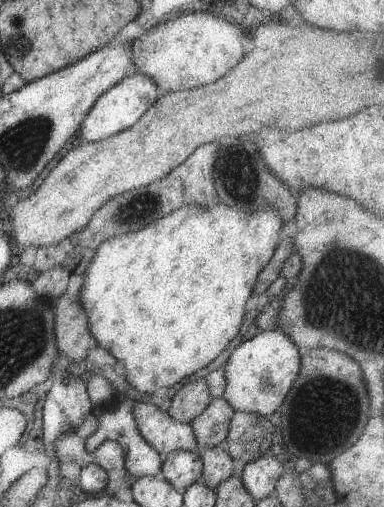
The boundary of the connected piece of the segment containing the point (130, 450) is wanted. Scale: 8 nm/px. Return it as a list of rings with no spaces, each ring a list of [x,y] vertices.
[[[118,394],[118,396],[118,403],[112,409],[102,409],[102,413],[98,415],[97,428],[84,441],[84,448],[88,453],[91,453],[102,441],[114,440],[124,451],[124,467],[128,475],[134,479],[156,475],[160,469],[162,459],[140,435],[136,427],[135,417],[133,416],[133,403],[136,402],[137,396],[128,397],[123,394]]]

